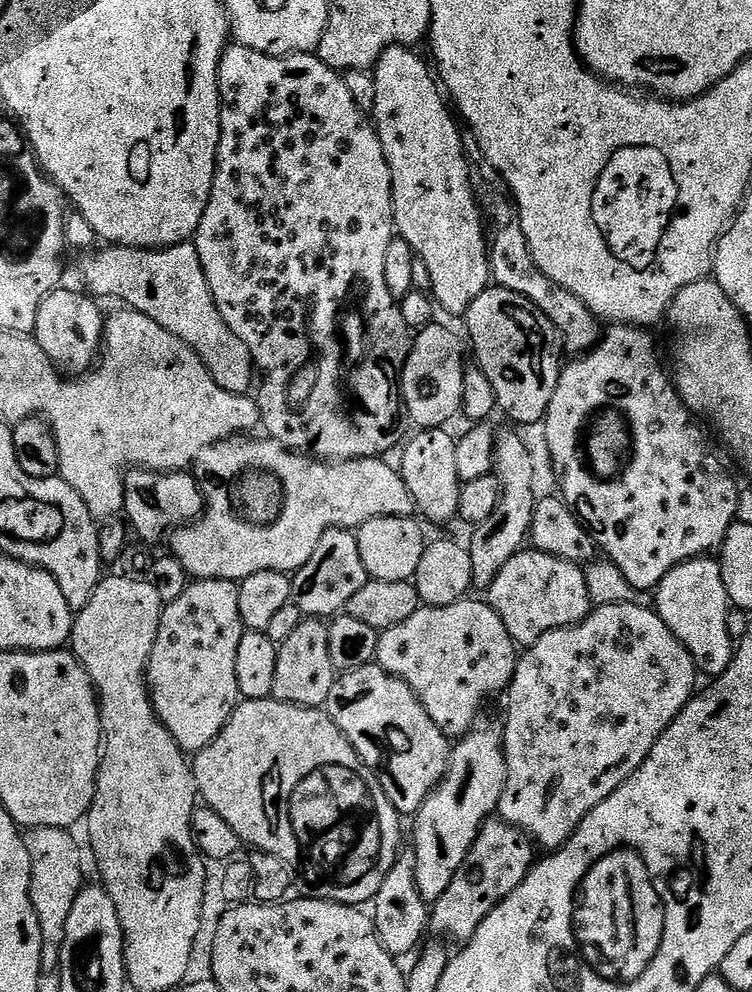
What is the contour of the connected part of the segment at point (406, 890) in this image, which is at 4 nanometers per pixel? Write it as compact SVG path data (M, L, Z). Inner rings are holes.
M404 850L396 857L394 866L390 866L390 874L386 874L386 882L382 882L378 890L374 907L376 912L371 913L371 918L376 923L376 933L382 946L394 957L411 957L421 947L424 931L427 933L430 928L430 906L422 894L418 894L416 885L415 851Z

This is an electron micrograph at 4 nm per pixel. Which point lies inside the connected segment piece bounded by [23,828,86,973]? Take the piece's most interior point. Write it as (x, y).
(57, 869)

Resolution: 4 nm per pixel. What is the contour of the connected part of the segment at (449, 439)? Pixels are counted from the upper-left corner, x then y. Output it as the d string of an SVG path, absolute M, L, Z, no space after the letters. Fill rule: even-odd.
M430 428L420 430L415 433L417 436L409 443L403 445L405 458L403 459L402 470L400 475L404 477L406 486L416 503L416 512L419 513L425 521L433 520L436 524L444 524L447 520L456 520L460 510L460 489L462 482L458 478L458 465L454 463L458 459L456 453L457 437L451 436L448 430L444 428Z

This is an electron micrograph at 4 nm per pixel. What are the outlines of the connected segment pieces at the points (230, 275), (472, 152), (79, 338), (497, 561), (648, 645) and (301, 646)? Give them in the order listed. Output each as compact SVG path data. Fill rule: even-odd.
M235 42L229 43L224 49L220 59L220 141L218 142L218 154L216 155L216 177L210 190L210 202L202 214L202 222L198 222L198 230L194 237L194 243L198 250L198 258L204 267L206 282L210 286L210 294L230 330L246 342L250 350L255 367L264 371L264 385L260 388L258 403L260 406L260 419L262 428L276 443L293 452L307 454L309 457L323 460L325 462L343 462L346 460L361 460L362 458L380 458L386 450L399 445L400 439L400 416L402 420L402 393L400 390L400 374L404 371L404 364L412 349L414 339L413 333L406 326L406 322L400 313L398 301L390 294L390 286L386 286L386 252L390 250L390 242L394 239L396 232L396 218L392 214L392 175L390 166L386 162L386 154L382 150L380 135L376 133L375 123L370 119L369 113L364 112L354 102L350 90L346 90L346 82L343 75L335 72L326 62L322 62L316 54L297 54L294 56L267 56L258 50L250 50L246 46Z
M471 134L464 136L464 151L468 153L468 159L474 165L475 179L477 181L480 179L486 187L490 188L490 196L487 202L484 202L484 206L489 219L496 220L497 226L500 227L495 236L493 234L489 247L489 271L495 285L529 297L550 318L561 336L563 349L567 353L569 351L570 355L577 356L591 351L602 336L599 319L581 299L564 287L558 286L553 279L547 278L546 274L538 268L533 255L530 254L528 239L522 230L519 217L517 217L515 200L508 191L500 171L489 160L484 159L480 144L475 136Z
M61 286L45 298L42 306L38 306L34 333L36 341L52 365L64 374L83 374L89 371L101 351L104 339L105 313L100 313L96 305L99 303L91 295L80 292L71 292L67 286Z
M500 432L496 446L494 475L500 484L500 502L494 514L481 524L475 525L472 544L467 545L470 554L472 587L486 590L502 574L502 566L510 562L529 543L532 519L536 516L536 460L528 444L516 432Z
M643 603L593 607L582 623L572 624L569 628L555 628L542 634L542 638L538 638L538 642L529 644L523 649L522 655L516 661L514 678L506 689L508 721L503 721L502 731L508 773L506 774L504 793L500 799L498 816L507 824L521 828L539 847L541 844L542 847L548 848L544 850L555 850L562 847L572 837L576 827L582 822L582 818L586 818L586 814L590 814L590 810L594 810L594 806L598 806L606 798L610 798L610 794L614 794L614 790L618 790L618 786L622 782L626 782L626 778L630 778L630 774L634 774L634 770L638 770L642 766L642 762L648 757L650 750L654 750L660 735L672 725L676 715L688 705L688 701L697 691L698 669L694 658L686 650L686 646L682 646L682 642L678 642L678 638L674 638L674 630L670 630L670 626L666 626L666 622L662 622L655 607L644 607Z
M306 618L278 648L278 666L272 687L272 696L287 704L300 704L303 708L318 708L328 703L332 685L338 673L330 662L330 634L328 624L320 618Z

